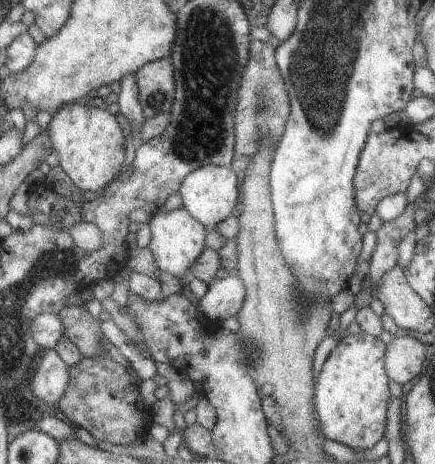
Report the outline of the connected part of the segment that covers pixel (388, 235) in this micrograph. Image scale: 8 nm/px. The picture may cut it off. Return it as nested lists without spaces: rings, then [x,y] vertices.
[[[414,201],[407,203],[404,211],[396,219],[381,224],[378,231],[375,231],[375,248],[371,254],[368,271],[371,297],[379,277],[386,273],[388,268],[396,266],[398,243],[416,227],[414,224],[416,209],[418,208]]]

